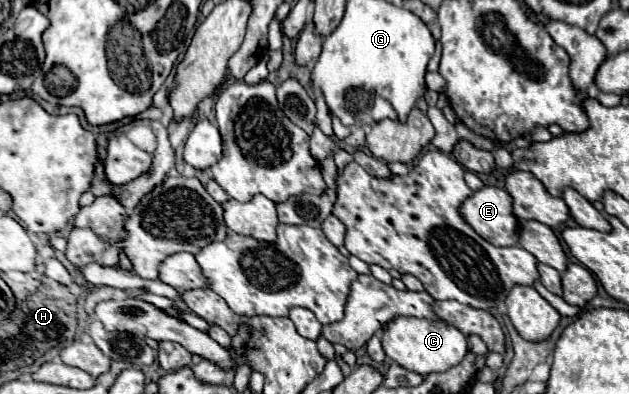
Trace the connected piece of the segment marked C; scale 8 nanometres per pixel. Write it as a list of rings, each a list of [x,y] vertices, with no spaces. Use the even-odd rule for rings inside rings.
[[[395,317],[383,329],[381,345],[387,357],[419,375],[439,373],[455,367],[467,353],[467,337],[439,319],[417,319],[417,317]]]

